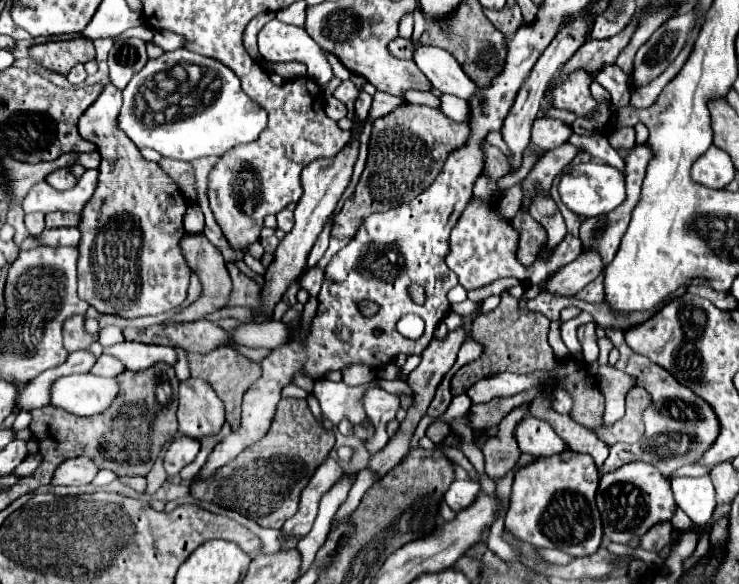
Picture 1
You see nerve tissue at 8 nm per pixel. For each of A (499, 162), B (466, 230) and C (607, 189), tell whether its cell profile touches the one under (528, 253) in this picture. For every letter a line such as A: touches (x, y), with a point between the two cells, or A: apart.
A: apart
B: touches (518, 246)
C: apart

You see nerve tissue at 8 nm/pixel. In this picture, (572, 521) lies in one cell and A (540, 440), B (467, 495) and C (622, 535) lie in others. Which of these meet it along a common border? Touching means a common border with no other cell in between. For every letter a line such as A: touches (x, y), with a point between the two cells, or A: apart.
A: touches (552, 454)
B: apart
C: touches (598, 508)

